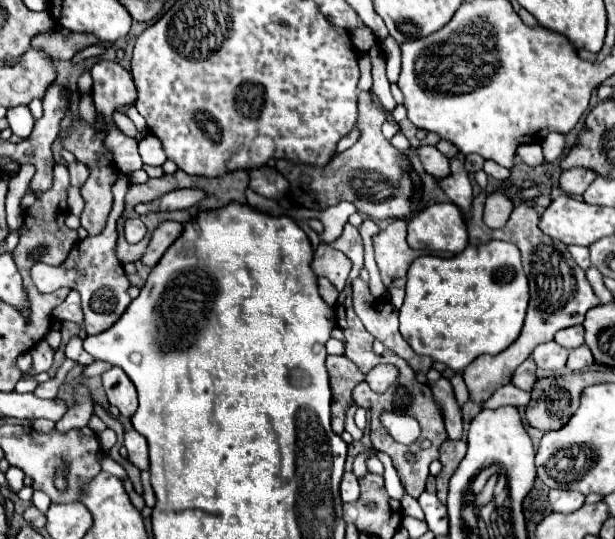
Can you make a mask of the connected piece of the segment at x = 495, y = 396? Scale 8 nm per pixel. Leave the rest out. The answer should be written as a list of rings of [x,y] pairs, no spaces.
[[[505,384],[501,386],[497,392],[491,394],[491,398],[483,404],[483,408],[501,408],[501,406],[515,406],[515,408],[523,408],[527,406],[527,402],[531,400],[529,392],[523,392],[519,388],[515,388],[513,384]]]

